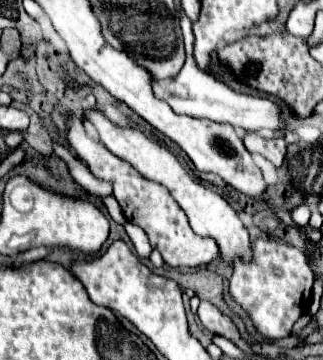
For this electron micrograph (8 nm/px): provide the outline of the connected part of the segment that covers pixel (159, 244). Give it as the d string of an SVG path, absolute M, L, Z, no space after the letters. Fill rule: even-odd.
M69 112L65 122L67 122L65 136L67 136L69 144L77 150L79 158L89 166L89 170L97 178L105 178L113 184L113 196L117 198L125 218L129 222L141 226L147 232L151 246L161 252L165 264L169 264L173 268L183 268L183 266L197 268L197 266L205 266L213 258L217 258L219 248L213 242L213 238L201 238L191 230L185 212L181 212L181 208L175 204L175 200L171 198L171 194L165 186L143 178L137 170L133 170L133 166L129 166L129 162L113 156L107 148L103 148L99 142L95 142L91 136L87 136L81 118L77 118L75 114Z

